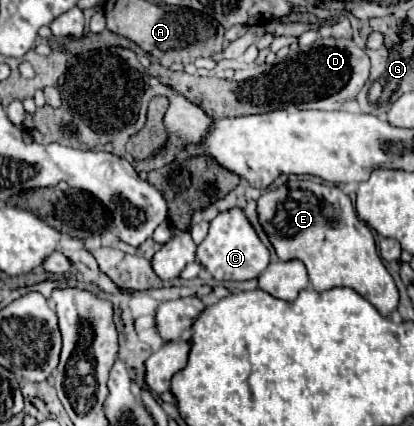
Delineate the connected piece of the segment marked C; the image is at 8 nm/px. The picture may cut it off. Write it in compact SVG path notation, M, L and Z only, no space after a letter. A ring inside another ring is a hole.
M230 208L220 212L212 222L208 236L198 246L198 262L216 278L216 280L252 280L258 278L270 264L270 250L262 244L260 236L254 232L242 208Z

